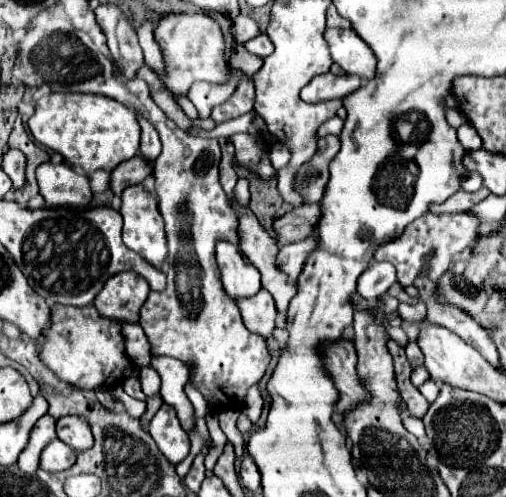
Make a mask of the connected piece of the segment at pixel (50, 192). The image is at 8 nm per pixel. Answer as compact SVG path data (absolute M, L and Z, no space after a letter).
M45 162L37 168L37 182L47 208L87 208L91 202L89 178L73 170L67 162Z

